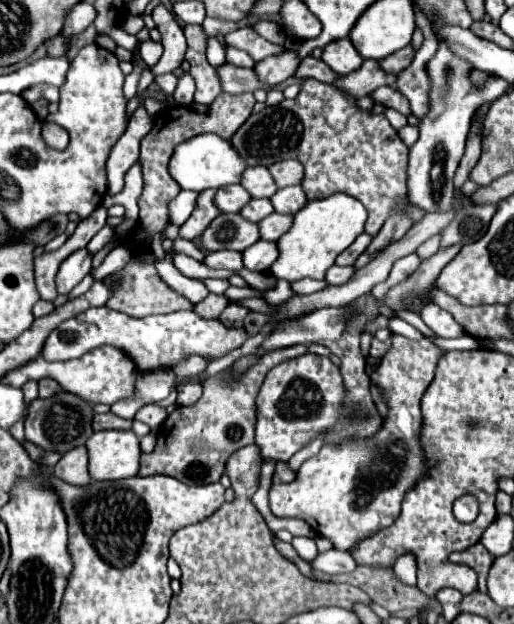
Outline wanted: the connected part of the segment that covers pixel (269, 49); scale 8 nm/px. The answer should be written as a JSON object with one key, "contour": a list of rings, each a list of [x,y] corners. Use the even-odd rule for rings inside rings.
{"contour":[[[240,28],[240,30],[230,32],[230,34],[226,36],[226,44],[248,52],[254,62],[258,62],[258,60],[262,60],[262,58],[266,58],[266,56],[282,54],[282,52],[286,50],[284,46],[272,44],[272,42],[268,42],[266,38],[262,38],[260,34],[256,34],[254,28]]]}

